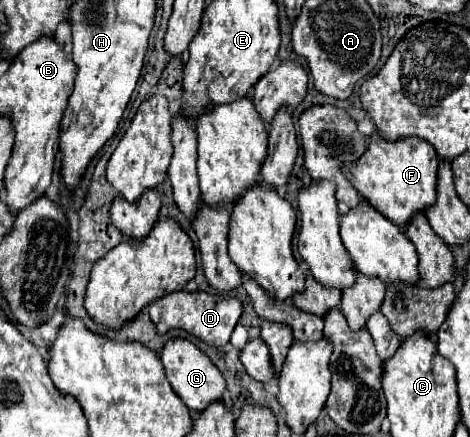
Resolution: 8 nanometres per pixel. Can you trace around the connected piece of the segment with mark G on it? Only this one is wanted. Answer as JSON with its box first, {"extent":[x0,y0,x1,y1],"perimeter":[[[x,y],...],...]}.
{"extent":[160,337,226,413],"perimeter":[[[184,337],[168,339],[164,349],[160,351],[160,361],[164,365],[164,371],[166,371],[170,385],[182,397],[182,401],[192,409],[192,413],[200,413],[212,401],[222,401],[222,397],[224,397],[222,393],[226,391],[226,383],[222,379],[222,373],[208,359],[208,355],[202,353],[192,341],[184,339]]]}

